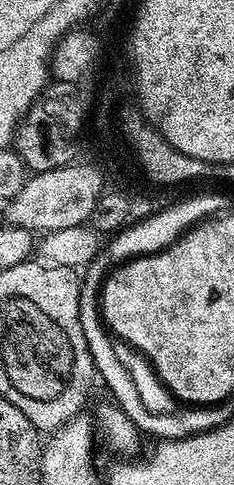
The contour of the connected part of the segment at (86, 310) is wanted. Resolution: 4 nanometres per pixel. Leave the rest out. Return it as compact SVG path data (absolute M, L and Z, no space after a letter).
M153 214L150 218L143 219L131 226L126 226L118 233L112 234L108 238L111 239L108 243L106 240L105 255L108 255L113 262L110 263L106 257L100 257L94 259L85 268L85 274L82 276L79 288L79 316L81 317L81 329L85 333L85 341L89 345L89 353L95 362L96 376L101 380L101 383L103 379L104 385L111 390L111 395L115 398L112 399L114 406L124 411L129 417L129 421L133 421L133 425L139 428L144 436L156 435L154 438L162 441L164 439L181 439L181 433L169 431L171 425L181 425L181 416L175 411L149 413L149 409L145 409L145 405L141 405L141 397L137 397L137 389L133 386L133 377L129 377L129 373L125 370L125 365L121 365L117 353L113 353L113 339L104 324L101 314L103 280L111 274L113 264L126 263L127 260L134 259L140 255L152 255L153 252L162 251L163 248L175 242L171 237L171 231L167 231L167 223L163 223L163 235L159 235L159 223L163 223L163 219L158 219Z

